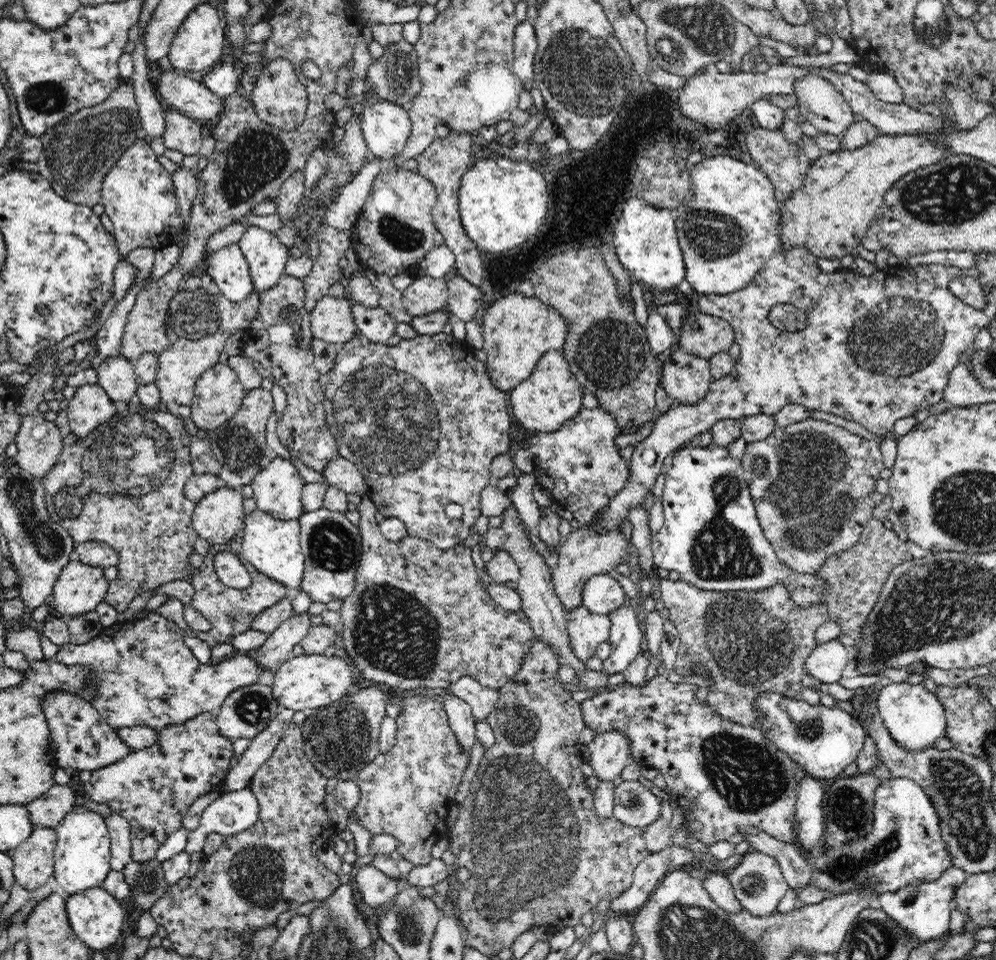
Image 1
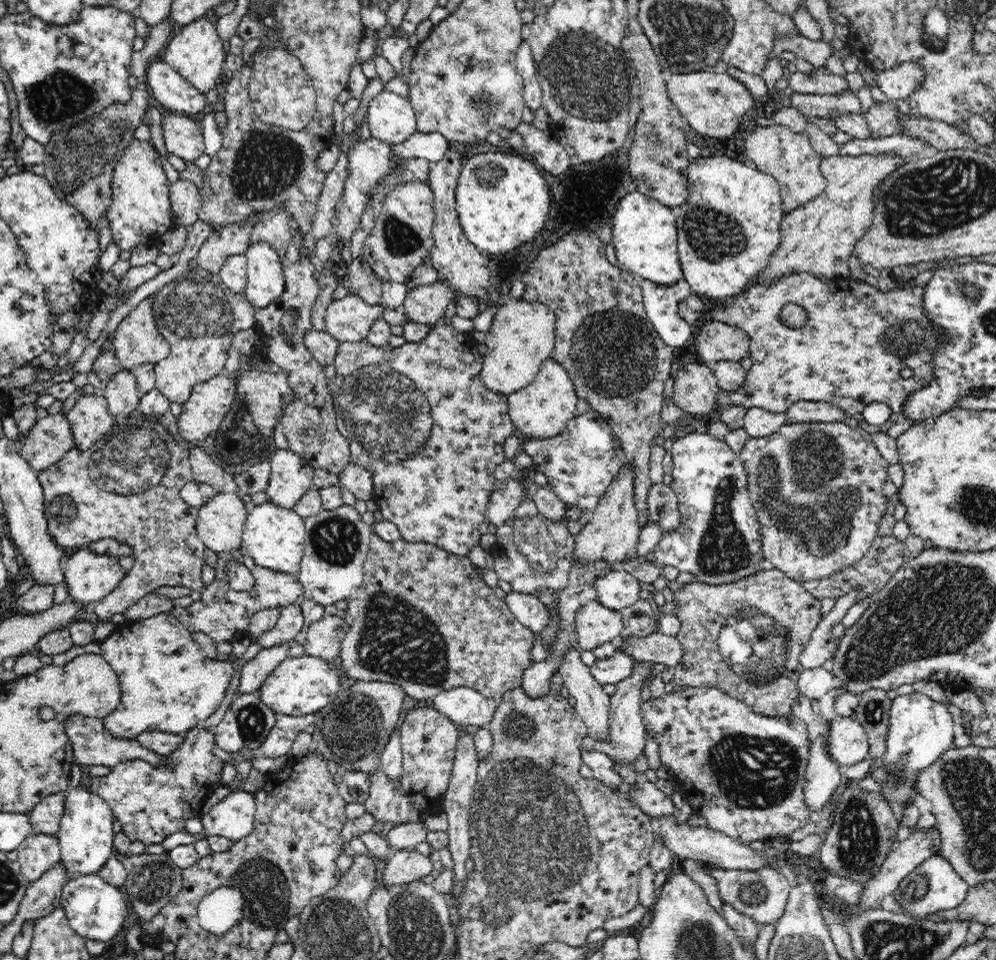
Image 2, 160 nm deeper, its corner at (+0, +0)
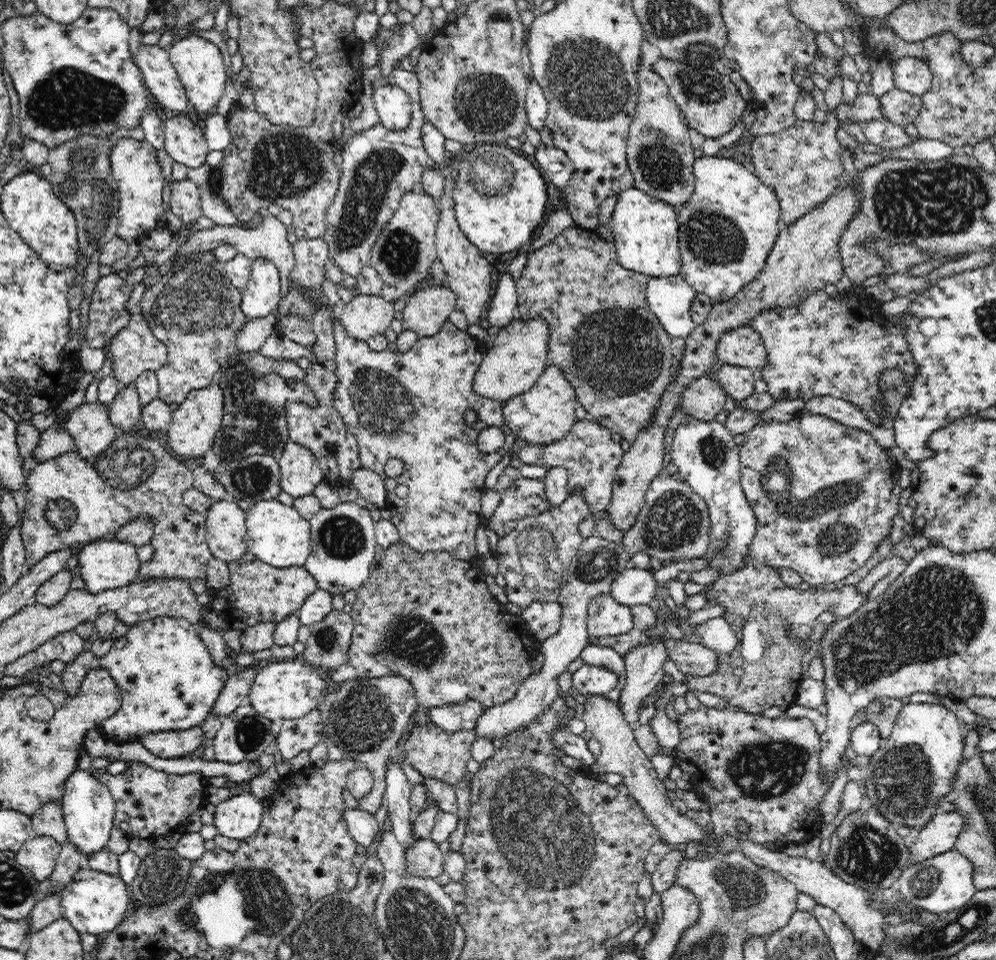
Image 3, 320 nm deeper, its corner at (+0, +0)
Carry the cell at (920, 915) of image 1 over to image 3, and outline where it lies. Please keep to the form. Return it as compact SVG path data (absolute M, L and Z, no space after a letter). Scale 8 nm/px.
M953 848L948 852L926 858L922 862L910 863L902 870L897 881L900 885L899 891L907 903L943 916L966 906L979 891L979 888L974 886L973 872L972 861Z

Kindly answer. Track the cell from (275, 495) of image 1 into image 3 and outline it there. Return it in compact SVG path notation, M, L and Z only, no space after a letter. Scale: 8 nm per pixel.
M292 441L285 446L278 465L282 491L294 499L311 495L316 486L326 480L310 449Z

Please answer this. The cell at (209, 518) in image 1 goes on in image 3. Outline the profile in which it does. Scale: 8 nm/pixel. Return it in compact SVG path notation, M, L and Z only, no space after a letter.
M215 502L205 517L205 539L220 561L238 562L247 551L246 514L235 502Z

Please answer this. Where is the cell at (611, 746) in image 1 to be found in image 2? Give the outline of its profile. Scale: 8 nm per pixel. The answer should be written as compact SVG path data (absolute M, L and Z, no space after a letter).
M635 661L630 676L615 684L616 691L611 696L609 741L596 741L595 750L607 754L613 760L636 760L644 750L645 726L642 722L642 699L640 693L651 675L651 663Z

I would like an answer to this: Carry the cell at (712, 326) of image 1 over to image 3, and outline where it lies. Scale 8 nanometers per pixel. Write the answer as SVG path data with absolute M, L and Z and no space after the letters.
M748 325L726 332L718 341L717 357L721 364L744 368L763 368L767 350L762 337Z

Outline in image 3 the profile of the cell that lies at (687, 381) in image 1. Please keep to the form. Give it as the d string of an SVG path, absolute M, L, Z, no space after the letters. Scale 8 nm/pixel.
M713 376L692 381L681 396L681 410L702 422L712 422L731 402Z

